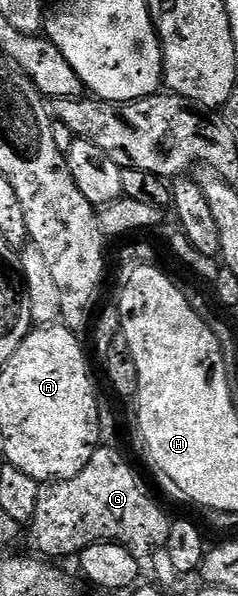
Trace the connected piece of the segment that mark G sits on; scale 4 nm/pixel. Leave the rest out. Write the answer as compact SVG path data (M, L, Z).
M98 447L93 458L75 475L66 481L51 481L41 485L39 503L35 503L35 515L27 523L27 541L34 554L46 559L61 559L80 554L82 549L93 545L97 541L115 541L118 545L125 545L138 559L149 555L153 549L164 546L170 518L165 518L163 510L157 506L155 498L149 494L145 481L125 462L123 454L116 448Z

